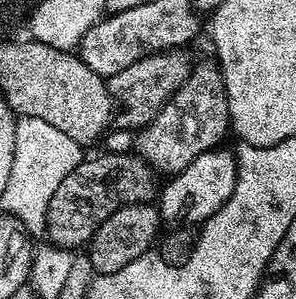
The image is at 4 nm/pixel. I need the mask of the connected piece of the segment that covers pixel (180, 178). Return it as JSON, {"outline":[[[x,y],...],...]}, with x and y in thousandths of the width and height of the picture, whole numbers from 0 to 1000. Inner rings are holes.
{"outline":[[[740,492],[689,505],[635,559],[622,559],[605,579],[584,582],[574,605],[544,622],[527,659],[534,716],[547,722],[551,742],[574,746],[679,746],[699,739],[720,712],[743,706],[757,679],[784,652],[804,595],[804,528],[787,495]],[[561,619],[561,622],[557,622]]]}

